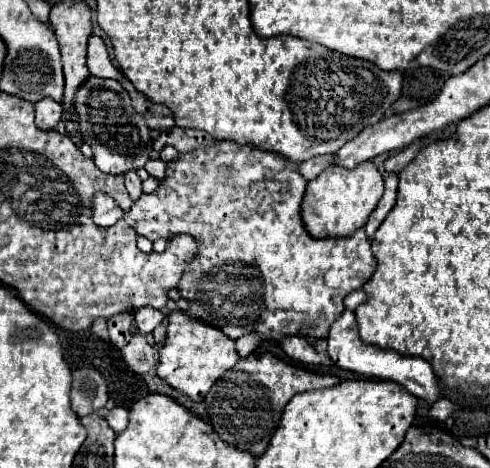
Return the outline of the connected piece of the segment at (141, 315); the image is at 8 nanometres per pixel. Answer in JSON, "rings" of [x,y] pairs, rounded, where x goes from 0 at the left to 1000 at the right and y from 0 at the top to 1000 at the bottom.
{"rings":[[[290,656],[290,665],[273,669],[278,694],[286,703],[286,712],[310,712],[335,682],[331,665],[314,665],[314,656]]]}

